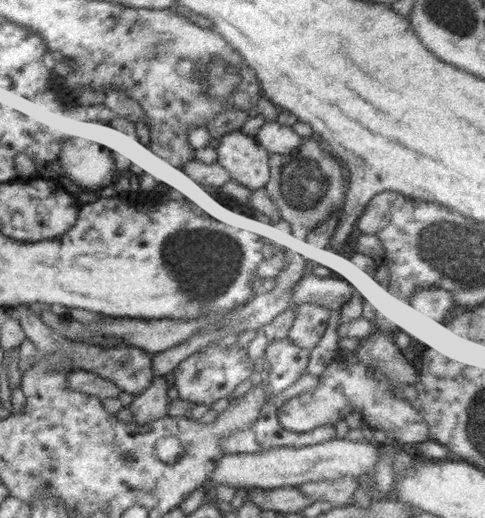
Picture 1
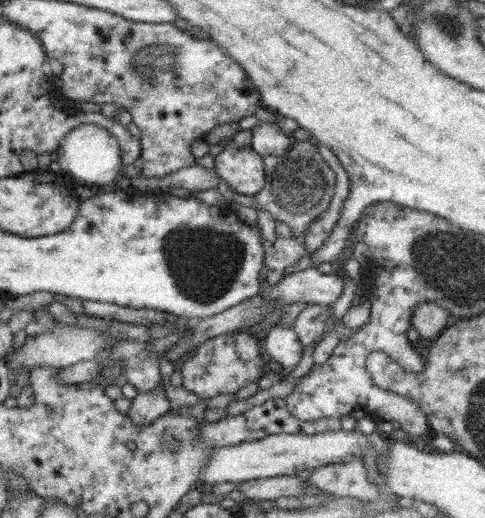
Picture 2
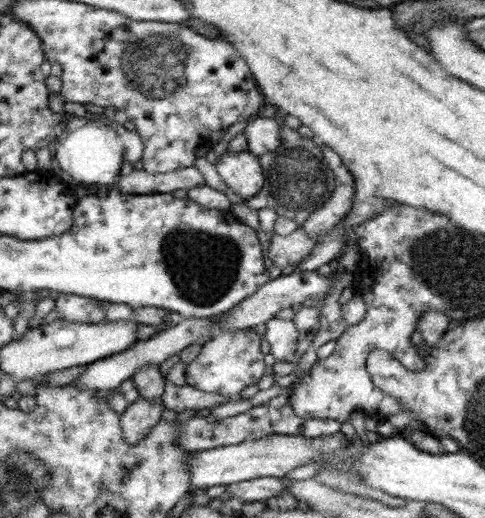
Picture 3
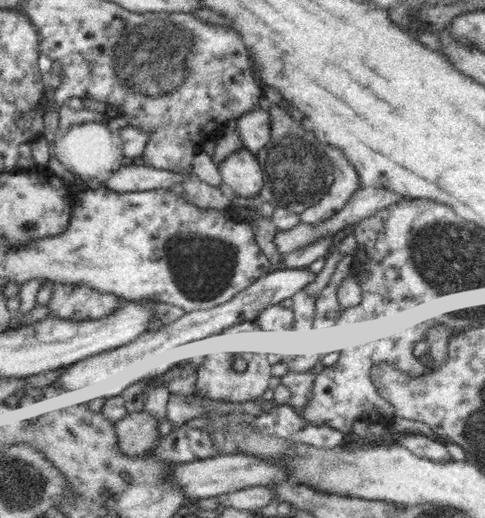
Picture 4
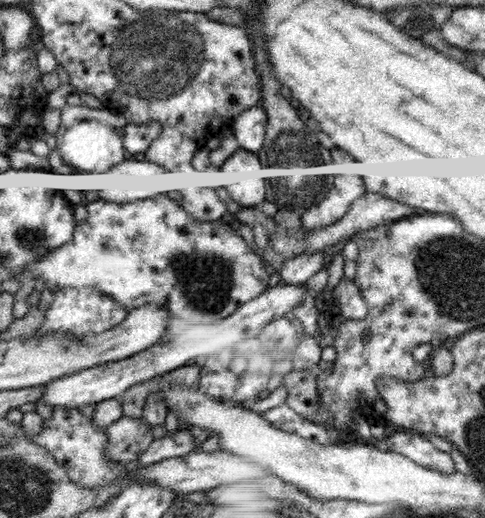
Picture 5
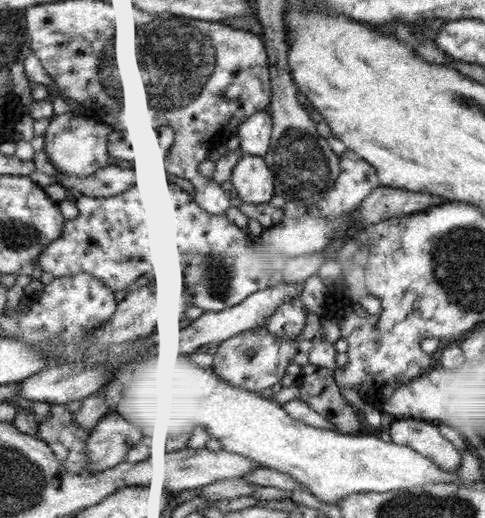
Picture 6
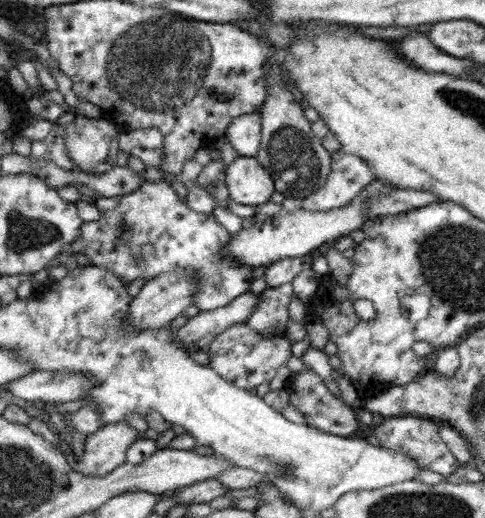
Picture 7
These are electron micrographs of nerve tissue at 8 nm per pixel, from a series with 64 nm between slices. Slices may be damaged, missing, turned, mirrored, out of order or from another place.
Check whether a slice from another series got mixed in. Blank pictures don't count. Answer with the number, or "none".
none

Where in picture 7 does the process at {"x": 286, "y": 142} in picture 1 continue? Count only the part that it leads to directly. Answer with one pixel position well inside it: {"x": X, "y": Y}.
{"x": 245, "y": 133}

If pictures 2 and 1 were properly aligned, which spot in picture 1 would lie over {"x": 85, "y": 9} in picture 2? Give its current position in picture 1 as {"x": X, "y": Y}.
{"x": 89, "y": 1}

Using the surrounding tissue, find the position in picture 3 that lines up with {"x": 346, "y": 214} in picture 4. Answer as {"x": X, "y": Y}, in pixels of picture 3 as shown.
{"x": 348, "y": 219}

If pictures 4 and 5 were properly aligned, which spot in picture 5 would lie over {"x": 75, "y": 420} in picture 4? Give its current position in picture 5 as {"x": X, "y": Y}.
{"x": 74, "y": 422}

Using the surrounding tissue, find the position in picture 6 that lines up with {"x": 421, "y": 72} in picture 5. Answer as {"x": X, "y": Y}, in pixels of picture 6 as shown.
{"x": 424, "y": 81}

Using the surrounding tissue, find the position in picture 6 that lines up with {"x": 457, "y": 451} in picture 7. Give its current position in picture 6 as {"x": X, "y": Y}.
{"x": 461, "y": 451}

